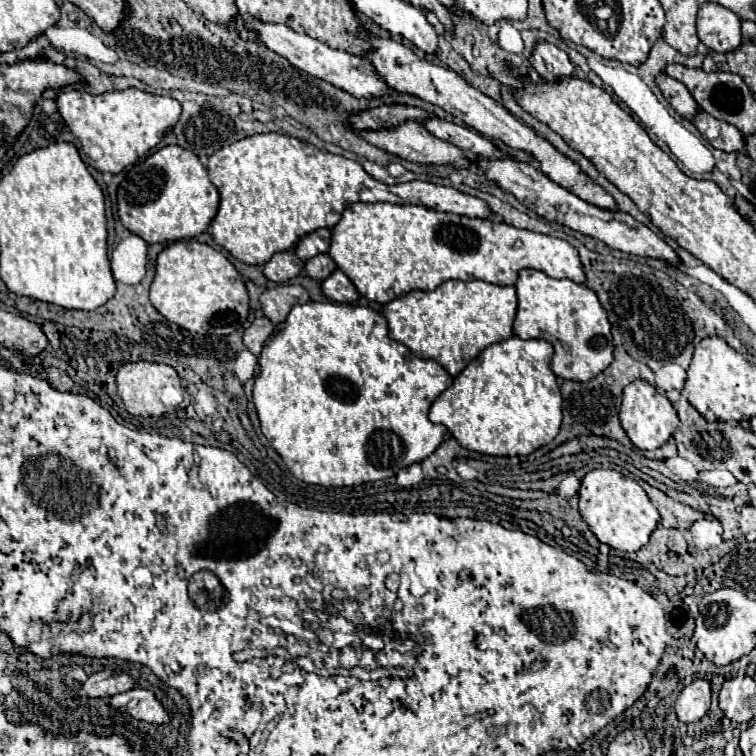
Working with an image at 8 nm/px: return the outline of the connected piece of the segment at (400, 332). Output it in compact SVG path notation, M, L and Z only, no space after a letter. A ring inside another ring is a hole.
M445 281L435 291L411 291L385 305L385 319L389 323L389 335L407 345L417 357L437 361L451 377L457 377L483 349L493 343L513 337L517 297L515 287L499 287L485 281Z

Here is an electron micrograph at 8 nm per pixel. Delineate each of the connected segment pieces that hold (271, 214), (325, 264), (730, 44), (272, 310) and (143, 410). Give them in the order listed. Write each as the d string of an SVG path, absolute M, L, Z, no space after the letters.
M261 133L261 135L247 137L243 141L237 141L229 147L221 147L209 157L207 169L209 169L209 177L213 185L217 185L221 193L219 211L211 223L211 235L235 259L247 265L261 267L275 253L295 249L307 233L321 227L333 229L339 223L343 209L347 209L347 205L351 203L423 205L435 211L447 211L447 213L457 213L457 215L467 215L467 217L489 217L489 207L485 201L465 195L453 187L443 187L443 185L425 183L425 181L385 185L373 179L371 175L367 175L365 169L357 161L351 161L333 153L323 153L307 141L299 141L295 137L281 135L281 133Z
M317 255L317 257L313 257L313 259L309 259L305 263L305 271L313 279L321 279L321 281L327 279L335 269L337 269L337 265L335 265L335 261L329 255Z
M703 3L697 13L699 41L717 53L727 53L741 45L739 17L717 3Z
M277 285L261 295L263 313L275 325L287 319L287 313L293 309L293 305L307 301L309 301L309 293L301 285Z
M135 361L135 363L125 363L117 371L117 389L119 395L125 403L125 409L131 415L141 415L141 417L153 417L153 415L163 415L169 411L175 411L179 407L187 407L189 403L185 401L185 391L181 387L181 379L177 371L169 365L154 363L149 361Z

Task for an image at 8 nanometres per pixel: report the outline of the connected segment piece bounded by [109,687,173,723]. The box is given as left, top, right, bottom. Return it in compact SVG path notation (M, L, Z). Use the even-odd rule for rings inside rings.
M131 689L119 695L113 695L109 699L109 703L113 707L123 707L127 709L133 717L149 721L149 723L169 723L171 721L171 713L165 709L165 705L155 697L155 693L151 689Z

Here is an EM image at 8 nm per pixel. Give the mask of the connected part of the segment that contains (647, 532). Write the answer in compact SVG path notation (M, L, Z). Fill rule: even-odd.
M593 469L583 477L579 489L579 511L595 537L619 551L639 551L647 545L659 523L659 511L651 505L643 487L615 469Z

